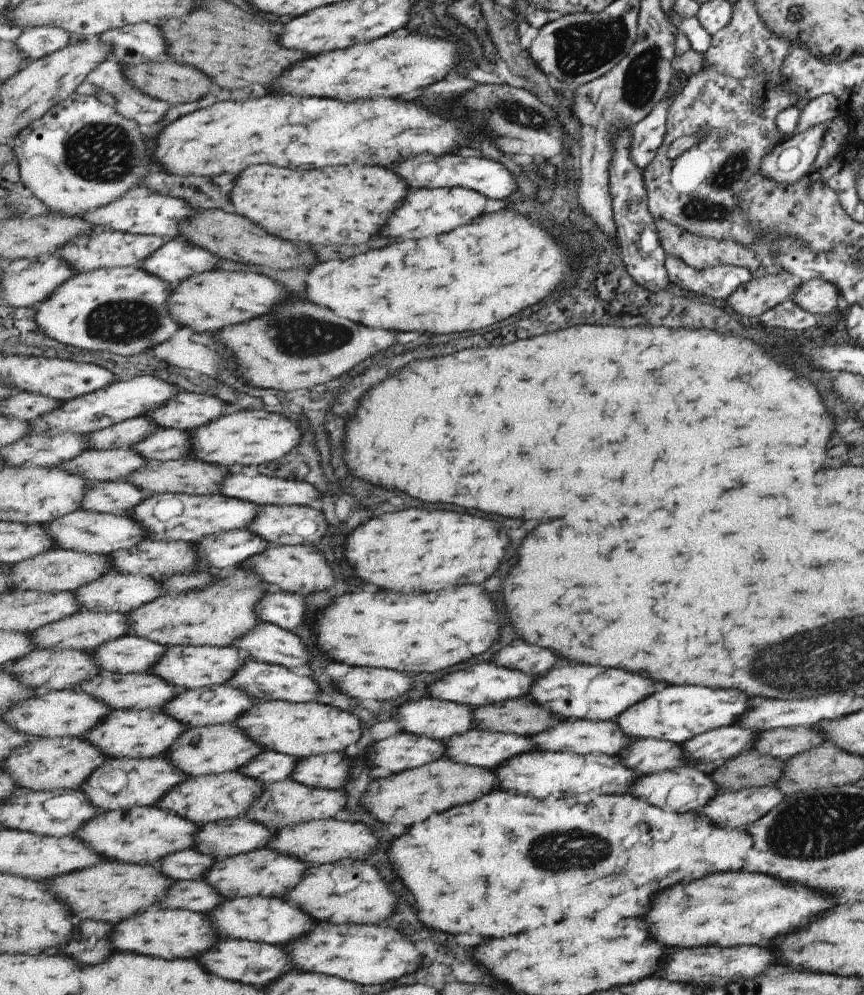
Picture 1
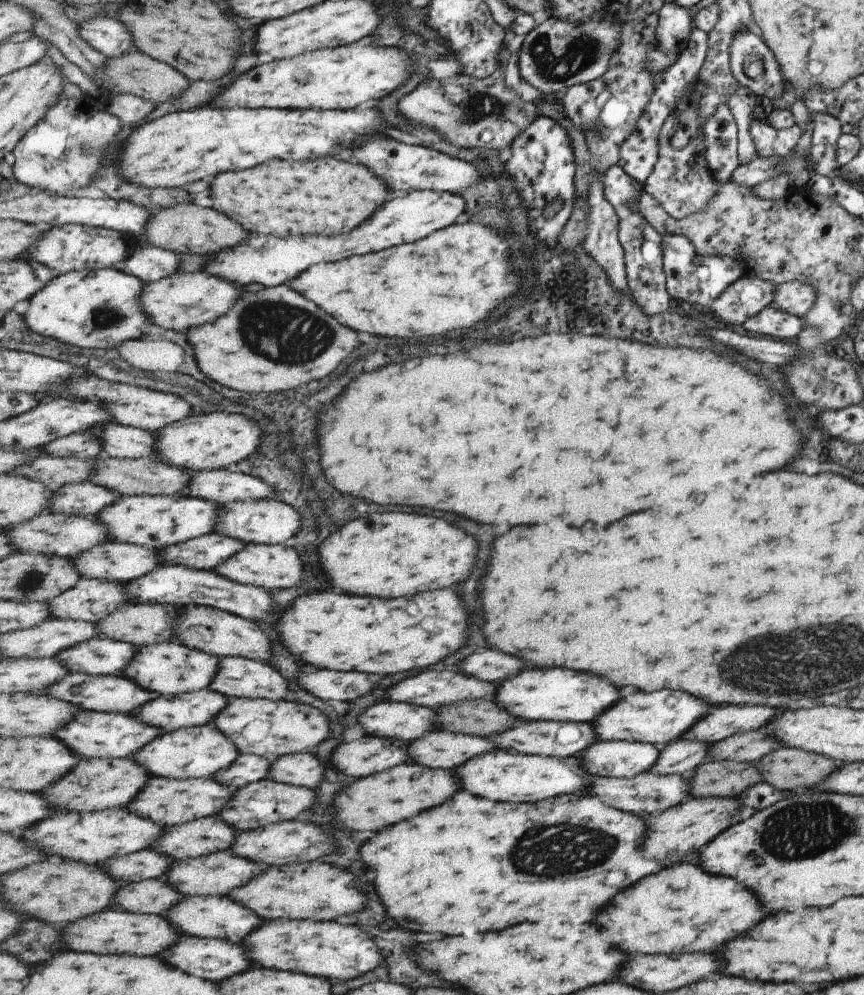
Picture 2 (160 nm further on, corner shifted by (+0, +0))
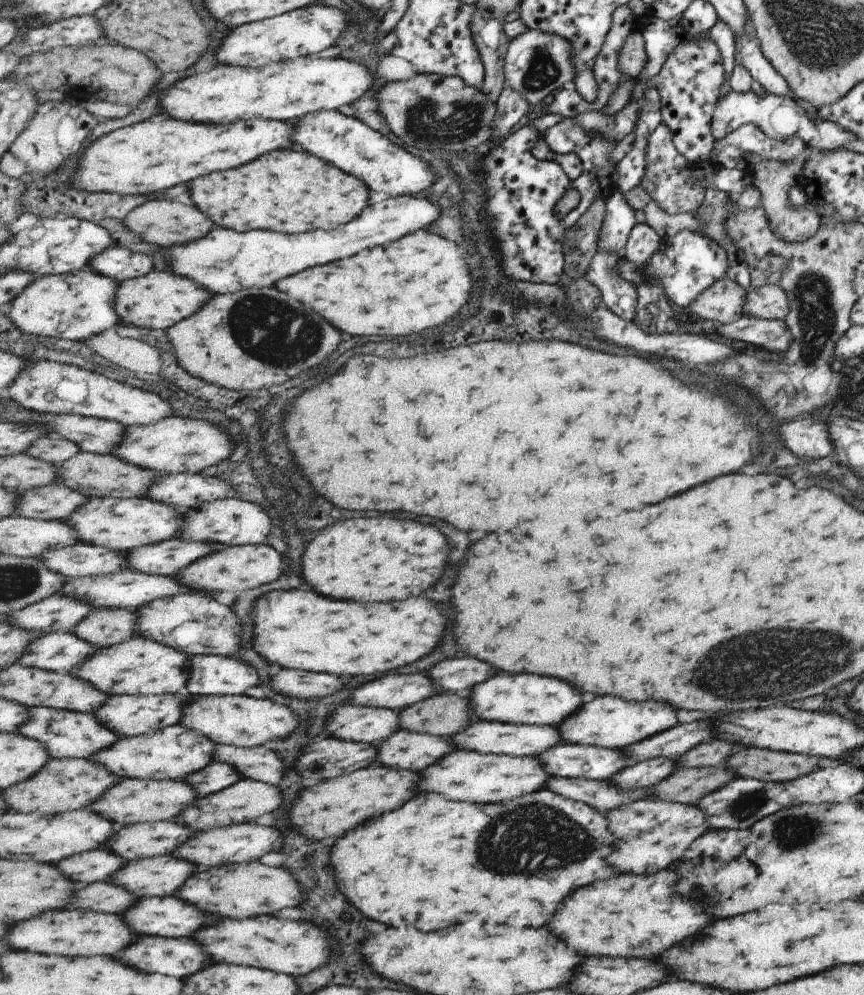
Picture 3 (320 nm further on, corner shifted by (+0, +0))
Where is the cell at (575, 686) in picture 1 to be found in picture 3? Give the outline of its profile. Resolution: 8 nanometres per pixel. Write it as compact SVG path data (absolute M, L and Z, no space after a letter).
M497 674L487 682L471 688L470 710L479 720L519 723L524 725L558 725L583 707L583 696L571 684L557 678L531 676L531 674Z

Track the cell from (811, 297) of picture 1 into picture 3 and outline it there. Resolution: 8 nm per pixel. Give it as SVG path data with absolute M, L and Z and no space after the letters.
M763 285L746 292L743 315L754 319L777 319L783 321L788 311L787 295L777 285Z

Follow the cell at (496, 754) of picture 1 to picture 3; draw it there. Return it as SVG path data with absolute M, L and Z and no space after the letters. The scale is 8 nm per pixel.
M405 729L395 732L391 738L385 739L375 748L375 764L416 772L421 772L457 749L452 746L449 738L412 733Z

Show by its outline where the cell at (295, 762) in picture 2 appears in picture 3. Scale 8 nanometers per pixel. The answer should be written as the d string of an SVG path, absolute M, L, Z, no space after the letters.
M217 742L214 761L233 765L243 778L263 781L275 786L283 780L285 769L291 768L291 765L283 764L279 754L275 754L265 745L245 748Z

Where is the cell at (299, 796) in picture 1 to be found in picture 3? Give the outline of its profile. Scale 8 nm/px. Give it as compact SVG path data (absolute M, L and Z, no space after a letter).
M242 778L225 790L210 794L208 797L199 797L198 802L195 802L192 808L187 807L186 811L183 811L180 816L173 820L183 822L195 831L213 830L217 827L240 825L249 818L269 814L269 812L277 810L281 804L283 804L283 796L277 786L263 781Z

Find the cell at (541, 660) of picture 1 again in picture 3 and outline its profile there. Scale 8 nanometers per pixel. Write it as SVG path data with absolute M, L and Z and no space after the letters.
M463 656L438 662L427 676L434 681L439 691L449 693L471 689L476 684L487 682L492 677L491 670L491 664Z

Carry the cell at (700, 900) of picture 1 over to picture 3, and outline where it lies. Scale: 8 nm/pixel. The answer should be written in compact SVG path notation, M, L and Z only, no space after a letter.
M659 872L649 876L615 876L615 880L599 880L591 888L583 888L583 892L575 892L567 904L555 914L555 920L547 924L559 940L577 948L583 956L627 956L627 958L649 958L657 956L659 952L669 950L675 944L681 944L685 938L695 936L711 916L705 914L703 904L683 898L675 888L673 882L677 880L675 874Z

